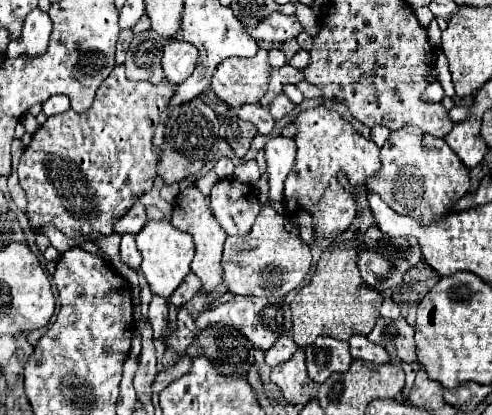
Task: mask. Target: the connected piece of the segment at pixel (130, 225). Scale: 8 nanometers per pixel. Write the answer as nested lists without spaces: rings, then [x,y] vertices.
[[[137,202],[137,204],[133,204],[133,208],[125,216],[121,216],[115,222],[115,232],[119,232],[119,234],[125,234],[125,232],[137,234],[145,226],[145,222],[147,222],[147,218],[145,218],[145,206]]]

